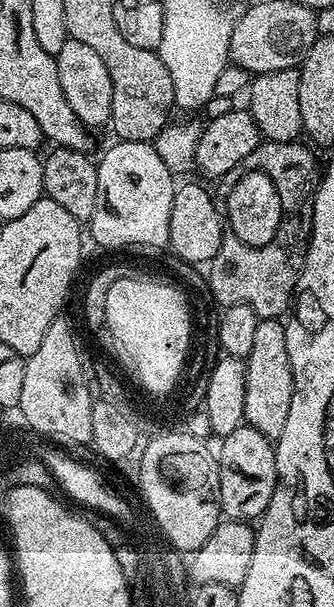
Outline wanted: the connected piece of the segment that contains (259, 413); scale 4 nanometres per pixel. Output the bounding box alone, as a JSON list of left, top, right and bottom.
[244,319,294,439]

